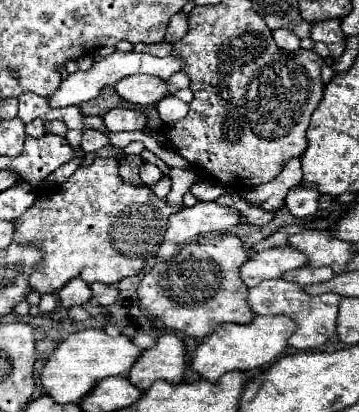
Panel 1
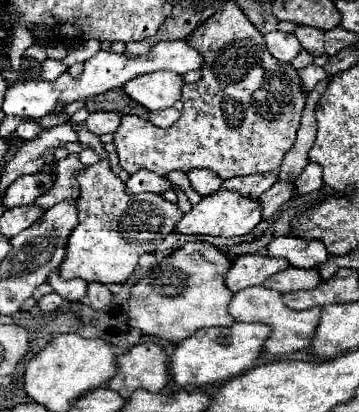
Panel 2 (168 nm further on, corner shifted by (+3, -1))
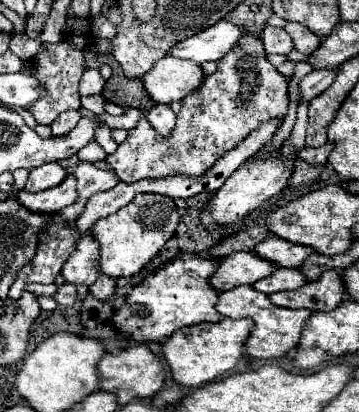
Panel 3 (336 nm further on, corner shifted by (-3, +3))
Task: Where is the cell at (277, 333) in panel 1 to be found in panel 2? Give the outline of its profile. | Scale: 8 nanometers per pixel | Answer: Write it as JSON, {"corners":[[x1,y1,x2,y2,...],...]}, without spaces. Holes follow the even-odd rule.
{"corners":[[235,322,229,328,201,328,191,338,177,344,171,356,171,374,179,386,205,386,215,382,225,382,227,378,239,376,253,368,263,352,263,344,269,338,271,328,261,322]]}

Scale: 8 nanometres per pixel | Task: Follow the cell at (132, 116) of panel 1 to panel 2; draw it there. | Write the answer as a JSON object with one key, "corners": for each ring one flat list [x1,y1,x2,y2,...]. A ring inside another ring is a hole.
{"corners":[[93,112,93,114,89,114,85,124,89,126,91,132,95,132,99,136,101,134,115,134,117,126,121,126,121,114,115,114,115,112]]}

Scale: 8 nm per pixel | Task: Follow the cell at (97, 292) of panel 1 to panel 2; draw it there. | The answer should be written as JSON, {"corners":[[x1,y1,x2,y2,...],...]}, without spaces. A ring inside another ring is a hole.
{"corners":[[89,282,89,288,87,288,87,302,89,306,93,306,95,310,101,310,105,308,109,302,111,302,111,292,105,284,99,284,99,282]]}

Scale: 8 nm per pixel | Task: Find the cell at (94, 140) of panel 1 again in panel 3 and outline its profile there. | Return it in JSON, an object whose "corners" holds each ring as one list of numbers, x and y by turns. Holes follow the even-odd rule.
{"corners":[[67,110,63,114,59,114,53,122,53,136,63,136,67,132,71,132,75,128,75,124,79,122,81,114,79,110]]}

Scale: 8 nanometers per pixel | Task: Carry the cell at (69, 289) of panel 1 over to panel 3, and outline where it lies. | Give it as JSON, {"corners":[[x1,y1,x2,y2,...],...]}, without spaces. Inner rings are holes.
{"corners":[[85,234,83,240,79,240,75,252,67,258,65,266,61,268,61,274,65,282,71,282,75,286,89,288,97,276,99,276,99,242]]}

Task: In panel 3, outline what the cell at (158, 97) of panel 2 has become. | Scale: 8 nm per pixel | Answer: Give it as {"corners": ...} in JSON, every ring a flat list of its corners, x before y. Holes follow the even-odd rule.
{"corners":[[175,56,161,58,145,76,143,84,149,96,159,104,181,102,191,90,203,84,205,74,193,60,179,60]]}

